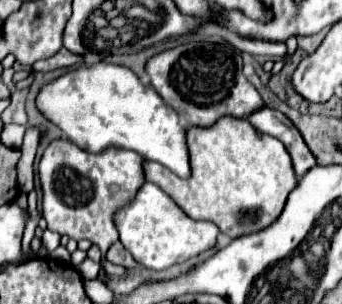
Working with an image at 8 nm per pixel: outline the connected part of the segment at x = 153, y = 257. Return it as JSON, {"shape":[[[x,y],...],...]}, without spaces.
{"shape":[[[153,183],[141,185],[141,191],[137,191],[135,199],[131,199],[131,203],[113,215],[113,223],[117,223],[119,241],[125,245],[125,249],[137,263],[149,269],[167,269],[175,263],[197,257],[203,251],[211,249],[219,235],[217,225],[187,217],[179,205],[175,205],[175,201]]]}

